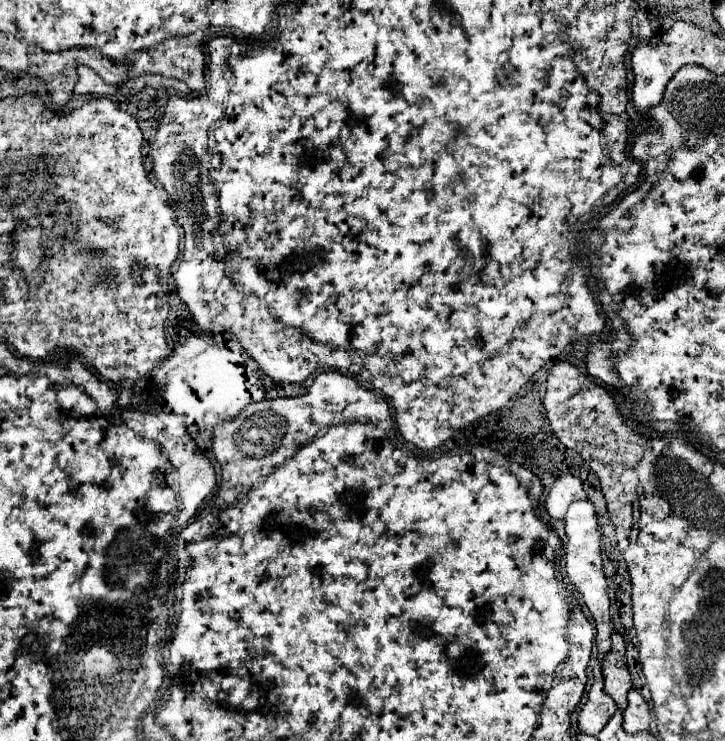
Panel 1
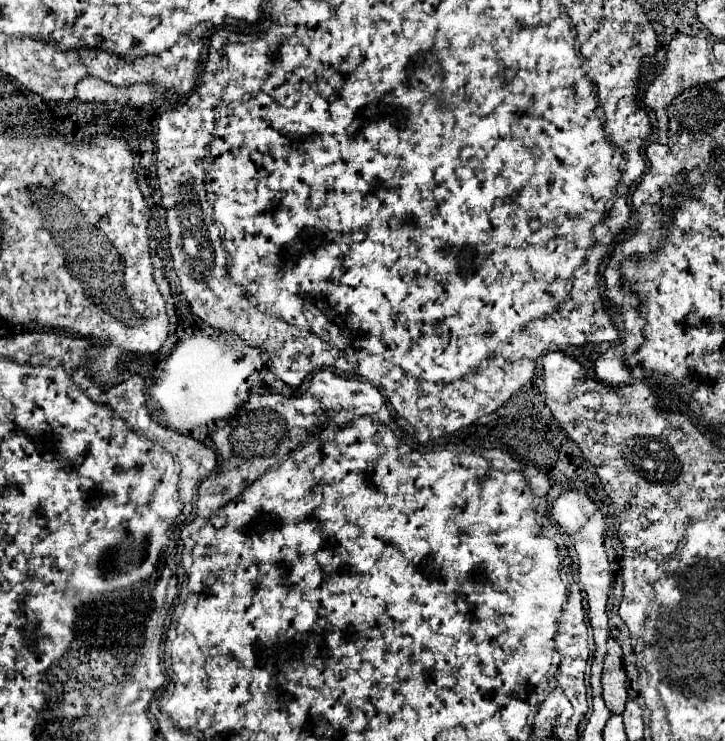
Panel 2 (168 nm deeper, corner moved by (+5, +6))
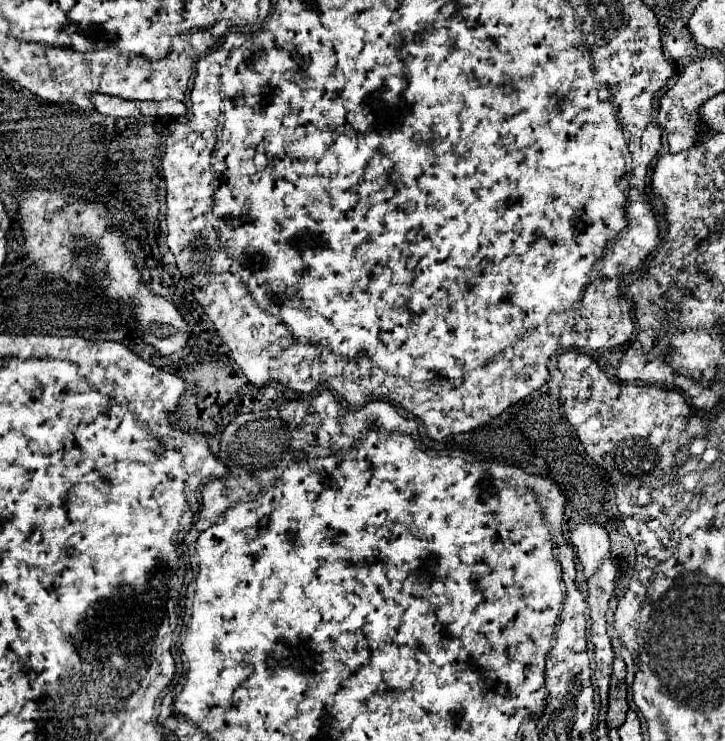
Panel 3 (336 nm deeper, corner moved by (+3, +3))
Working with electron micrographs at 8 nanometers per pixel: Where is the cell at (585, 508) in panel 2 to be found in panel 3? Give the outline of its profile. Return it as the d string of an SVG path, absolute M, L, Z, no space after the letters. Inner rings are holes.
M586 521L586 523L572 525L568 533L570 533L570 543L578 553L584 575L590 577L590 573L594 573L594 569L598 567L598 561L610 555L608 531L600 523Z

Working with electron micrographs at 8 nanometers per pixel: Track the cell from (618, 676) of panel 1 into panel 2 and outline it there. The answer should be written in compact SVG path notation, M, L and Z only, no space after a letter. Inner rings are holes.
M612 638L608 640L608 652L604 660L604 674L602 674L602 688L604 688L604 702L612 714L622 714L626 706L626 672L622 666L622 648Z

